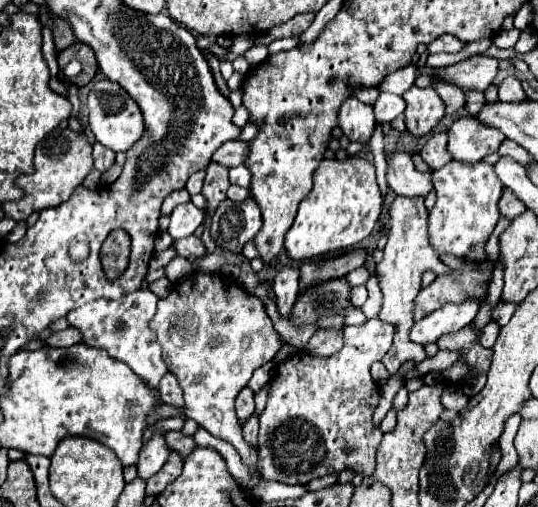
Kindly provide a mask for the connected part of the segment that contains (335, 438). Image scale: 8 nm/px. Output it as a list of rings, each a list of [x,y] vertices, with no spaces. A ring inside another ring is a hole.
[[[370,319],[360,327],[344,327],[344,347],[332,357],[312,357],[300,351],[276,365],[276,373],[270,379],[266,409],[260,415],[258,473],[264,479],[286,485],[306,485],[316,477],[342,473],[344,469],[352,469],[364,477],[374,473],[374,455],[382,439],[382,431],[372,423],[380,391],[370,377],[370,365],[386,355],[392,345],[392,335],[392,325],[380,323],[380,319]],[[344,447],[352,447],[352,455],[344,455]]]

